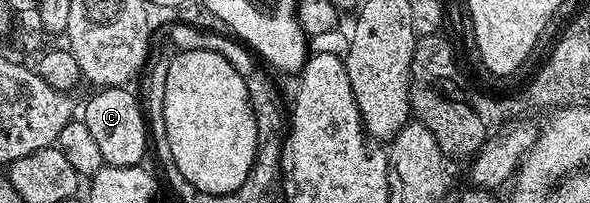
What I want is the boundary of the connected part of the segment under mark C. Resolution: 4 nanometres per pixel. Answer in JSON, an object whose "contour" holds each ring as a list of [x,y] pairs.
{"contour":[[[105,87],[94,92],[96,95],[92,97],[91,100],[88,101],[87,104],[82,104],[81,107],[81,118],[85,125],[89,125],[89,130],[91,136],[93,136],[97,141],[97,146],[101,149],[101,157],[103,158],[104,164],[109,167],[138,167],[140,164],[144,162],[143,158],[146,157],[147,151],[149,155],[149,132],[147,129],[147,116],[145,114],[144,104],[141,102],[140,96],[139,99],[137,96],[131,92],[131,89],[127,87]]]}

